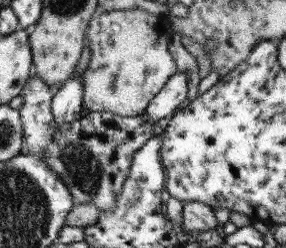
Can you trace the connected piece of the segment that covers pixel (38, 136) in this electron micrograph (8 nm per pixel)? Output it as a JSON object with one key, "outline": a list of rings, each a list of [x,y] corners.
{"outline":[[[33,73],[19,92],[22,106],[17,111],[27,152],[39,156],[43,164],[59,176],[59,180],[69,190],[73,204],[91,203],[98,211],[111,213],[115,208],[115,196],[121,192],[123,180],[127,178],[131,158],[151,138],[154,124],[147,121],[147,115],[143,113],[129,117],[109,111],[82,109],[72,124],[59,128],[51,115],[50,102],[53,94],[54,90]]]}

